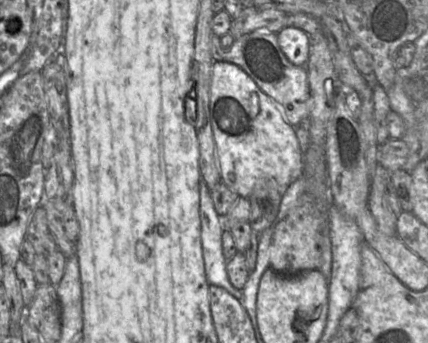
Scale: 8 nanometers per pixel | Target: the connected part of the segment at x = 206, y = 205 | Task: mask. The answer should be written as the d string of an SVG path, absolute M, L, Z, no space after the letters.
M199 174L199 212L201 221L201 243L205 275L210 285L226 289L242 305L244 294L230 282L227 262L223 254L222 235L225 230L224 218L215 210L210 189Z

